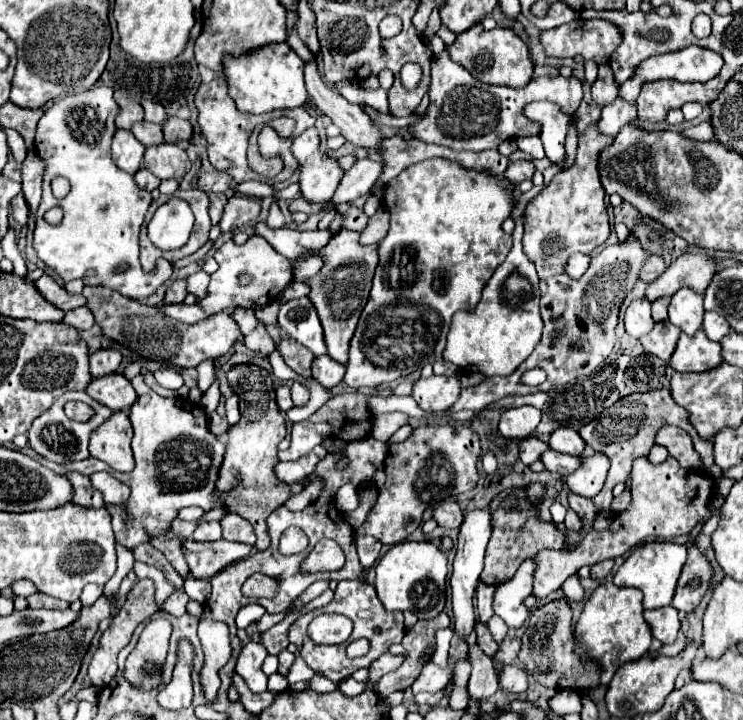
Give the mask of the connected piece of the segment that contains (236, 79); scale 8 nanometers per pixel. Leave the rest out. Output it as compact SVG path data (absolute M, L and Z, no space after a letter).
M288 43L266 45L254 49L242 57L224 57L224 73L230 85L230 95L236 101L238 111L262 115L276 109L296 109L302 107L308 99L308 91L304 87L304 61L288 47Z

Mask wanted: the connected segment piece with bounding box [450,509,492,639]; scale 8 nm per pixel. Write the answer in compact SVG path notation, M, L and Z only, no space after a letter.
M472 509L466 513L464 523L460 527L458 533L458 545L456 545L456 557L454 557L454 573L450 579L452 585L452 609L454 609L454 617L456 617L456 625L454 625L454 633L464 639L472 627L474 627L474 609L472 609L472 597L474 597L474 589L478 585L478 577L482 573L484 567L484 551L488 545L488 539L492 535L492 517L488 509Z

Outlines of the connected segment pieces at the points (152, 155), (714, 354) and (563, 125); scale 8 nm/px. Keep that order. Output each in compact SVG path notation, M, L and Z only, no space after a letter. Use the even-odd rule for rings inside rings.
M160 143L146 149L144 167L158 179L182 179L190 169L190 159L178 145Z
M702 329L694 337L682 333L670 359L670 365L676 371L710 371L722 363L724 359L720 343L710 341Z
M536 101L524 107L524 115L540 125L540 139L550 163L564 161L564 141L570 125L578 123L576 113L564 113L556 103Z

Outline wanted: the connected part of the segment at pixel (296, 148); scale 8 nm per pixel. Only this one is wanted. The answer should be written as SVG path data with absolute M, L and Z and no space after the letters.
M310 127L292 143L292 155L300 169L300 189L308 201L330 201L344 171L338 159L330 159L320 151L317 129Z

